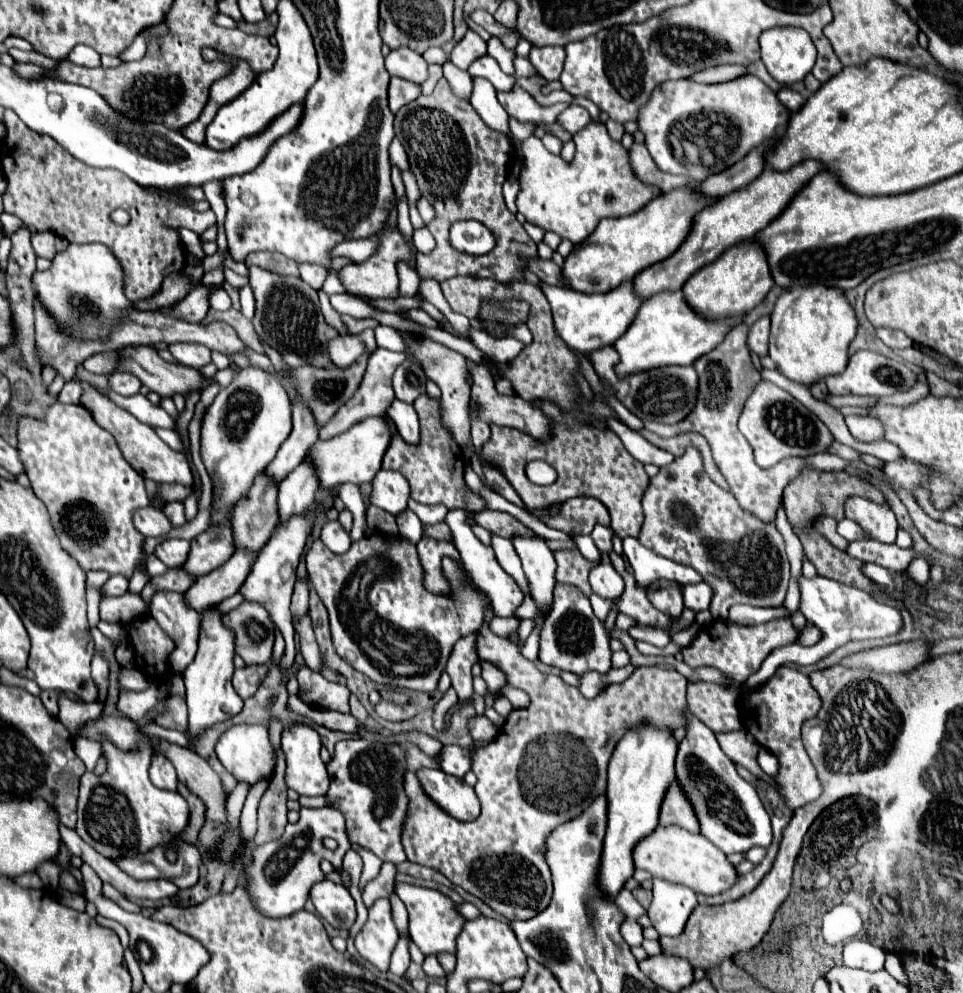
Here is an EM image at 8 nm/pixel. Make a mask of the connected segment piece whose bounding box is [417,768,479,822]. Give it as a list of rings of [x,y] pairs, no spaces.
[[[421,768],[417,776],[427,796],[431,796],[453,818],[465,822],[479,816],[479,798],[475,790],[461,778],[445,774],[443,770],[429,768]]]

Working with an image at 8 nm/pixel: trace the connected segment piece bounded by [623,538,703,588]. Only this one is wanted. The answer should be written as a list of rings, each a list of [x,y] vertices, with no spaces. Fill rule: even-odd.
[[[637,538],[623,540],[623,552],[629,564],[633,566],[635,580],[641,588],[647,588],[655,580],[675,580],[683,586],[699,584],[703,580],[701,574],[693,572],[689,566],[681,566],[677,562],[671,562],[645,550],[645,546],[641,546]]]

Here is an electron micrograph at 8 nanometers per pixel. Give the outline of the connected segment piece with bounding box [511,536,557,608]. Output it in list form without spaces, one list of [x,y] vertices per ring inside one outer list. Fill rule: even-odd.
[[[513,536],[511,542],[515,546],[517,556],[521,558],[533,600],[543,608],[549,606],[553,602],[555,568],[557,568],[553,560],[553,552],[547,548],[545,540],[541,538]]]

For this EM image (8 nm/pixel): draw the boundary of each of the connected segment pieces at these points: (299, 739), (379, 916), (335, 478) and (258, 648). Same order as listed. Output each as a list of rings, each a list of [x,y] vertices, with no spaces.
[[[291,724],[283,730],[281,744],[287,758],[287,786],[301,796],[327,794],[327,768],[319,756],[321,736],[305,724]]]
[[[379,898],[369,908],[369,920],[363,930],[355,936],[355,946],[359,954],[377,966],[381,972],[389,968],[389,958],[399,940],[397,928],[391,920],[391,906],[389,900]]]
[[[383,416],[383,418],[365,418],[355,426],[351,426],[347,432],[333,436],[331,440],[319,440],[309,450],[309,458],[317,466],[321,488],[327,490],[345,482],[351,482],[357,486],[371,482],[381,468],[385,450],[389,448],[389,434],[393,434],[393,428],[389,424],[389,418]]]
[[[241,602],[229,612],[229,626],[237,634],[239,656],[259,656],[259,664],[267,664],[273,652],[273,622],[267,610],[257,602]]]

